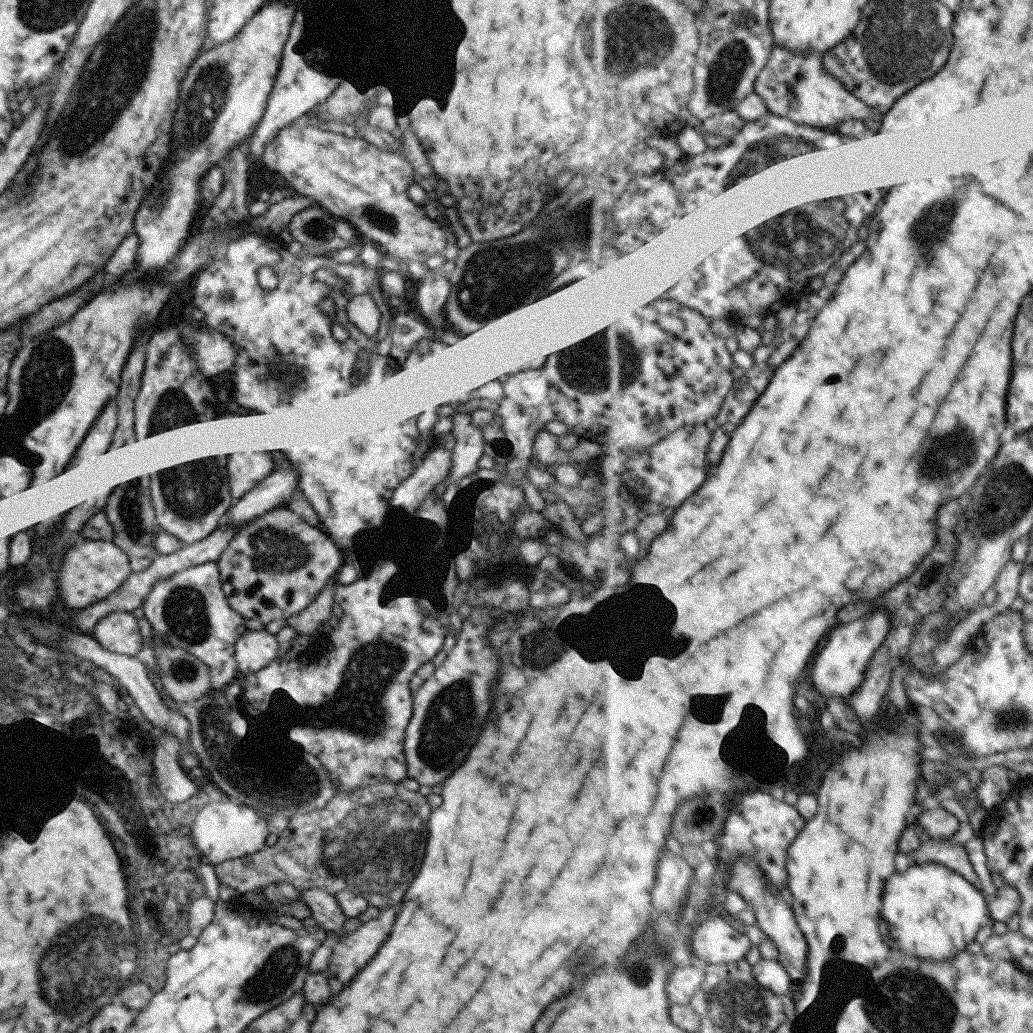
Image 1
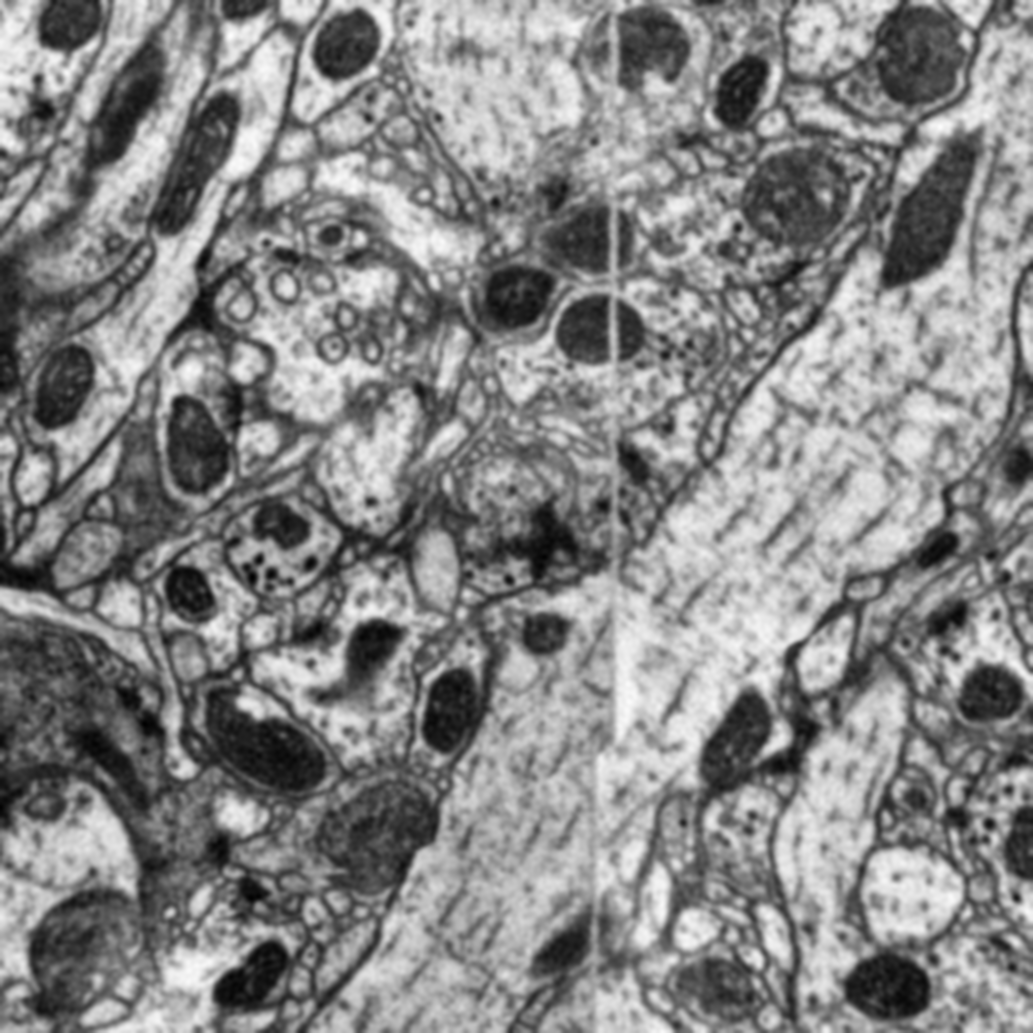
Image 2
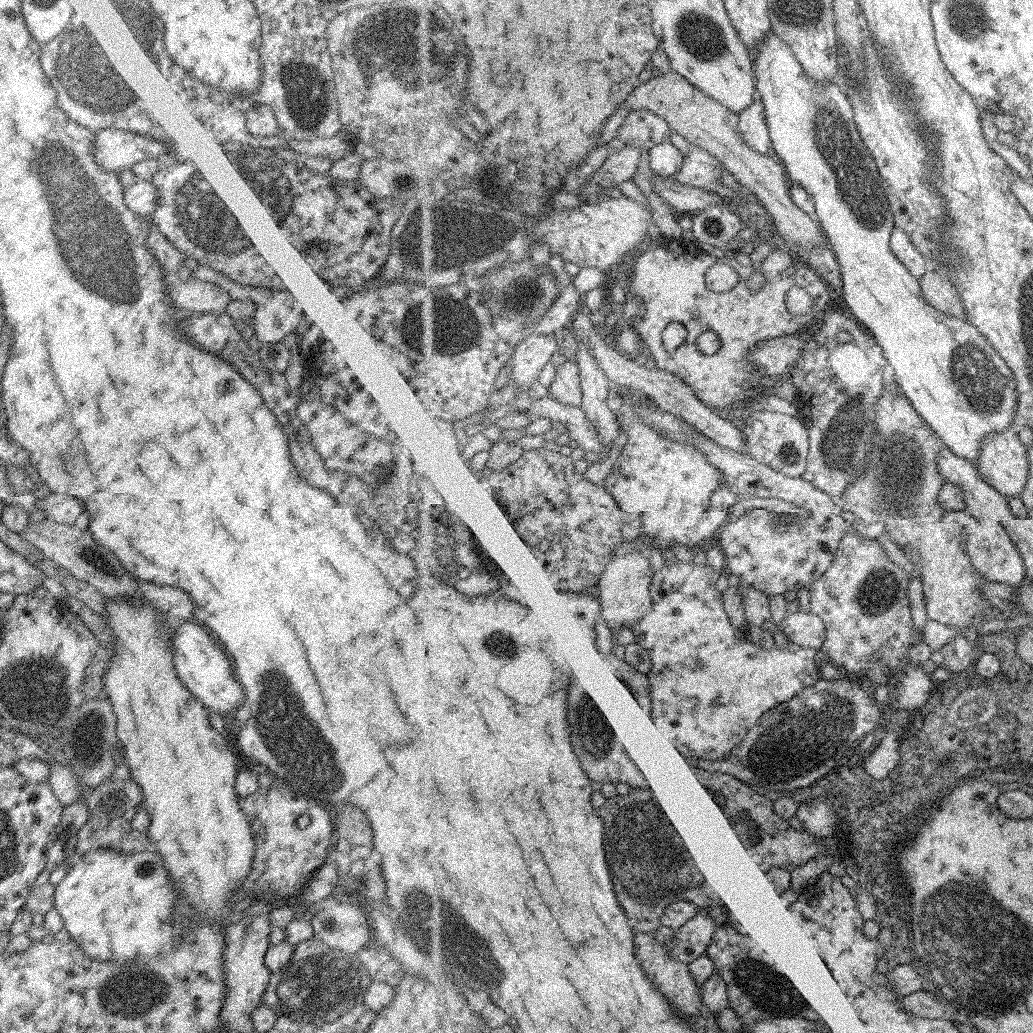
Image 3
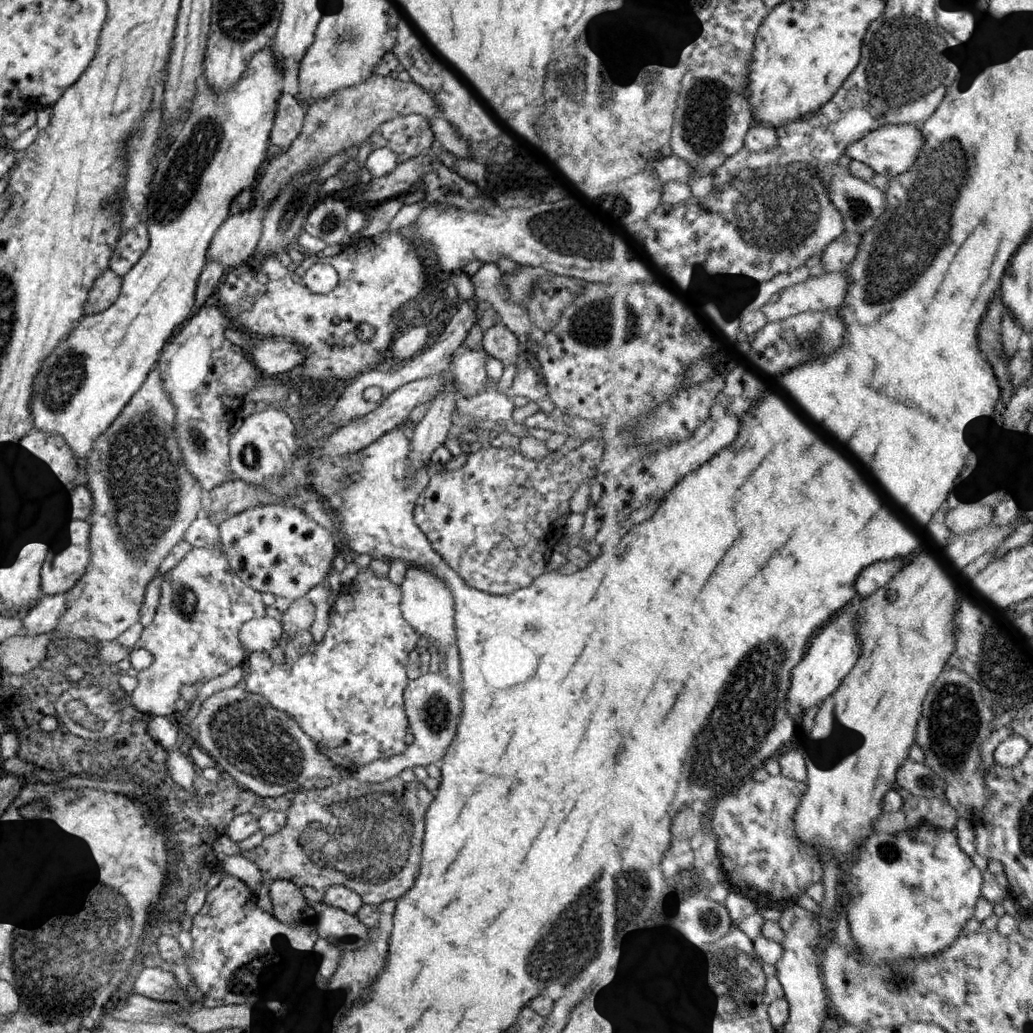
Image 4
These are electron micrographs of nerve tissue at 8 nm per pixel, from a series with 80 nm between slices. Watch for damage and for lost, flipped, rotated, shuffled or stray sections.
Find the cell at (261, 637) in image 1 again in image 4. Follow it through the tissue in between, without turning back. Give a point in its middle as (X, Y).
(259, 636)

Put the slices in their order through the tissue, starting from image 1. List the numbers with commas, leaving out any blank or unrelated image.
1, 2, 3, 4

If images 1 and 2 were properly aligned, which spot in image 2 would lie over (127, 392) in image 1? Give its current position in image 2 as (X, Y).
(143, 400)

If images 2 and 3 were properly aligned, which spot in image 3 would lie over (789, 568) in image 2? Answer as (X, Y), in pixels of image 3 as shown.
(251, 584)

